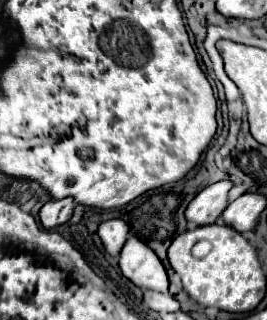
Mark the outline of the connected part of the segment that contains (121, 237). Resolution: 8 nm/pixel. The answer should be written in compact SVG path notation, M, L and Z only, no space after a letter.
M113 218L113 220L105 220L99 224L99 238L105 246L105 250L117 258L125 240L127 240L127 232L129 232L129 226L121 220L121 218Z

